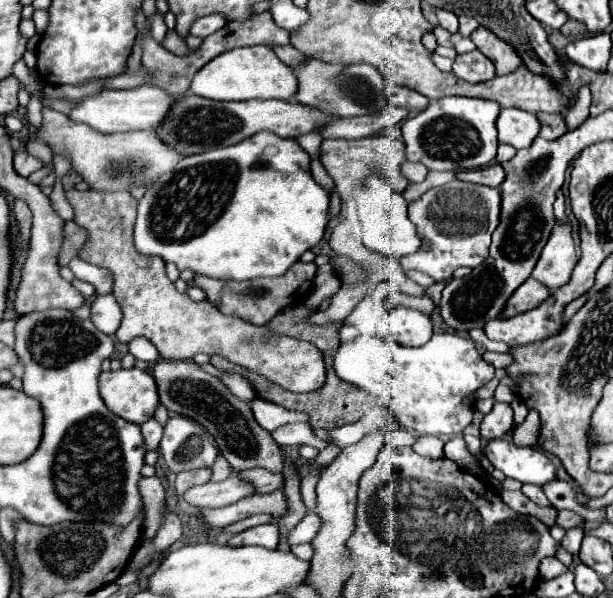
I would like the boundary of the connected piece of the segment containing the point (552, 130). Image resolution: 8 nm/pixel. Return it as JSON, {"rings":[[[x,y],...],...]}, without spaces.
{"rings":[[[538,113],[536,117],[538,117],[540,125],[542,125],[542,129],[540,129],[540,137],[544,137],[544,139],[550,139],[550,141],[552,141],[552,139],[562,137],[562,135],[568,131],[568,127],[566,127],[566,123],[564,123],[564,115]]]}

